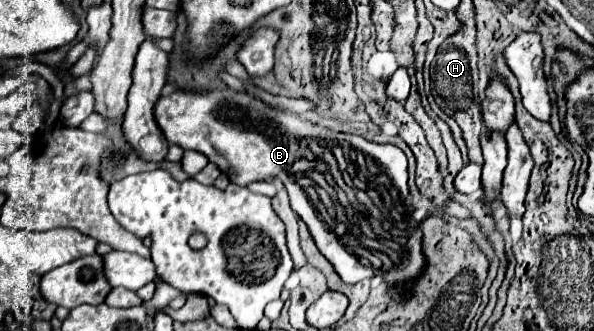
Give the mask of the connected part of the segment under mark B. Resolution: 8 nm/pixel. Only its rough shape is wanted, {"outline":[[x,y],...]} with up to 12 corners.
{"outline":[[231,89],[161,97],[171,145],[279,177],[345,283],[421,273],[407,157]]}

